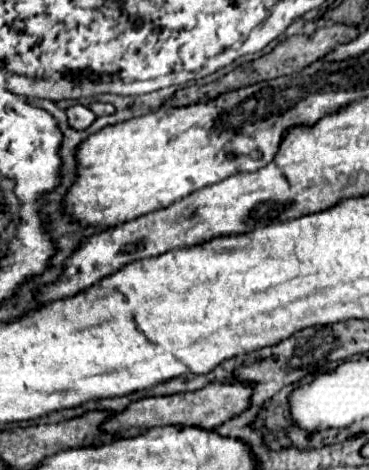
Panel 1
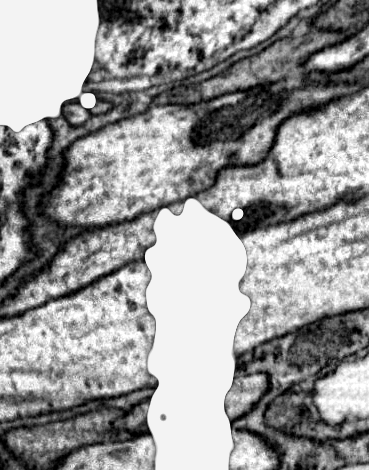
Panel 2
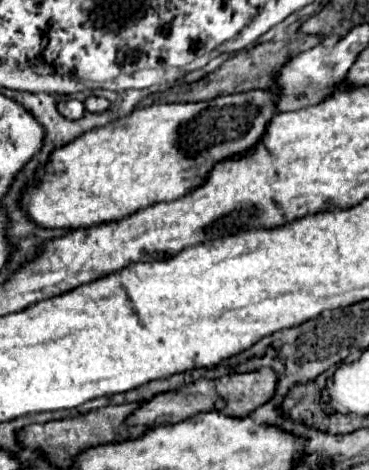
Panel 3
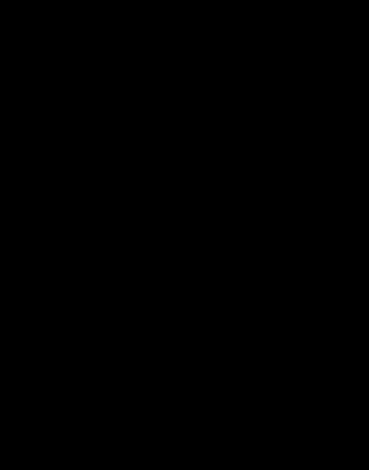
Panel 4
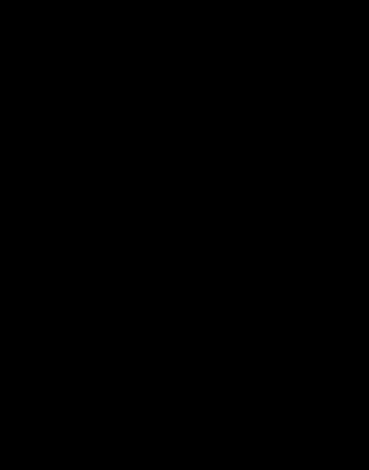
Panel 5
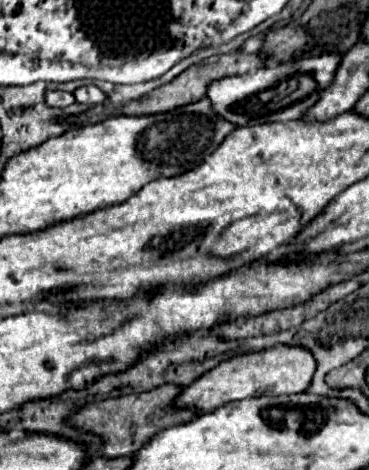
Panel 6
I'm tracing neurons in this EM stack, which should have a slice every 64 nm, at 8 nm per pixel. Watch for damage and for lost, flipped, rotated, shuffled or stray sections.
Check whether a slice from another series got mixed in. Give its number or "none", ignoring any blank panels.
none

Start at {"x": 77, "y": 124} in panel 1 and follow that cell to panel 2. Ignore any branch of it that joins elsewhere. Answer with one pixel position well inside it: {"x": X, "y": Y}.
{"x": 77, "y": 114}

